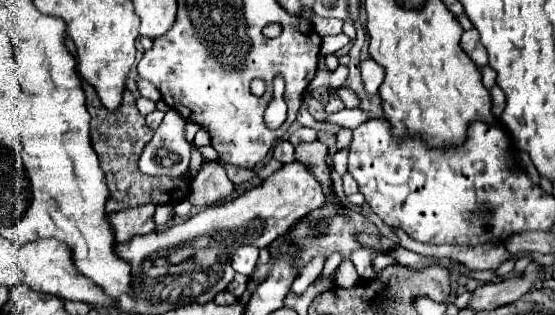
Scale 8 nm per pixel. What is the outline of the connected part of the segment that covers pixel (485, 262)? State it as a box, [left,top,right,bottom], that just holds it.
[392,229,510,269]

